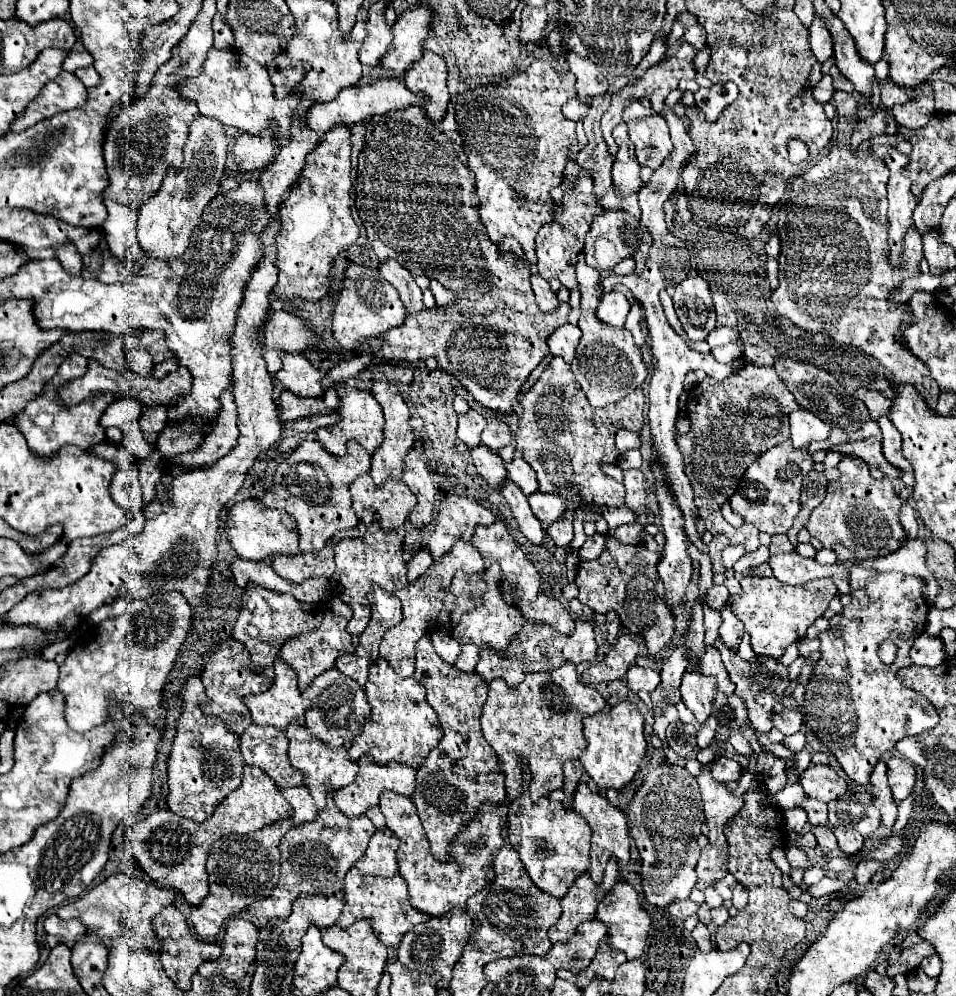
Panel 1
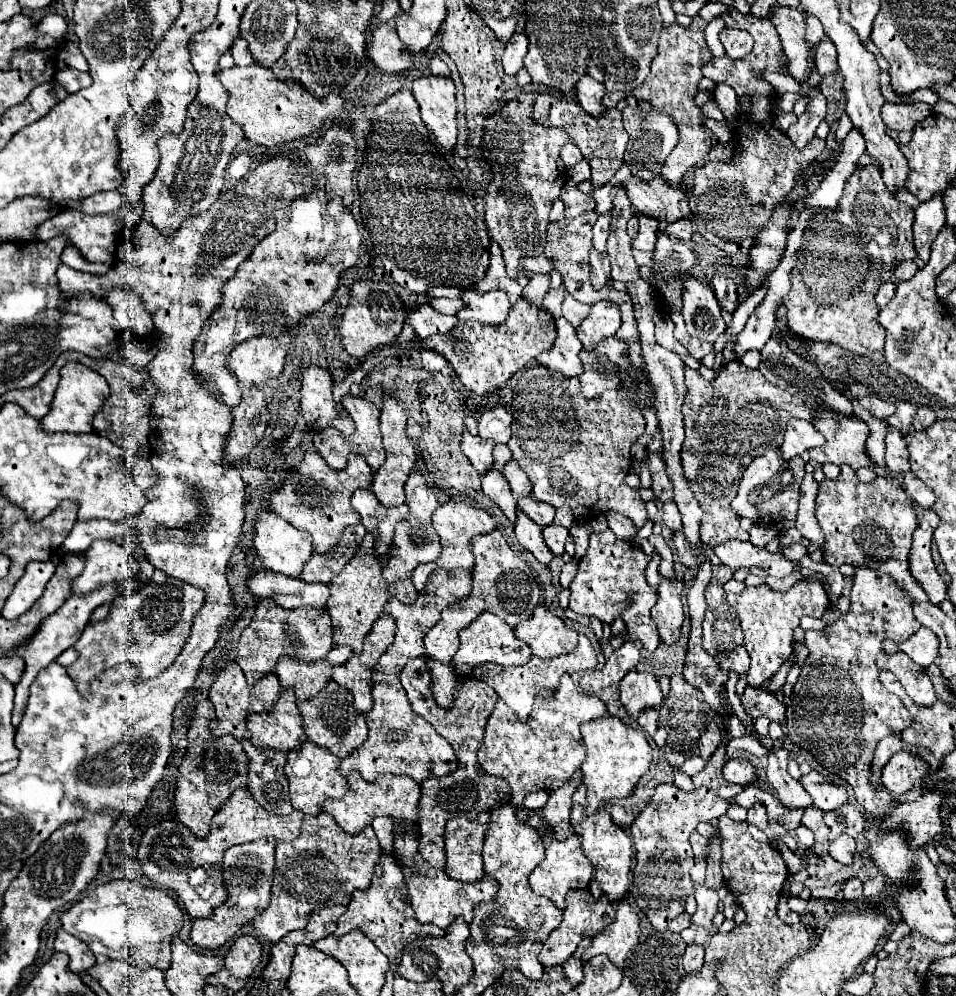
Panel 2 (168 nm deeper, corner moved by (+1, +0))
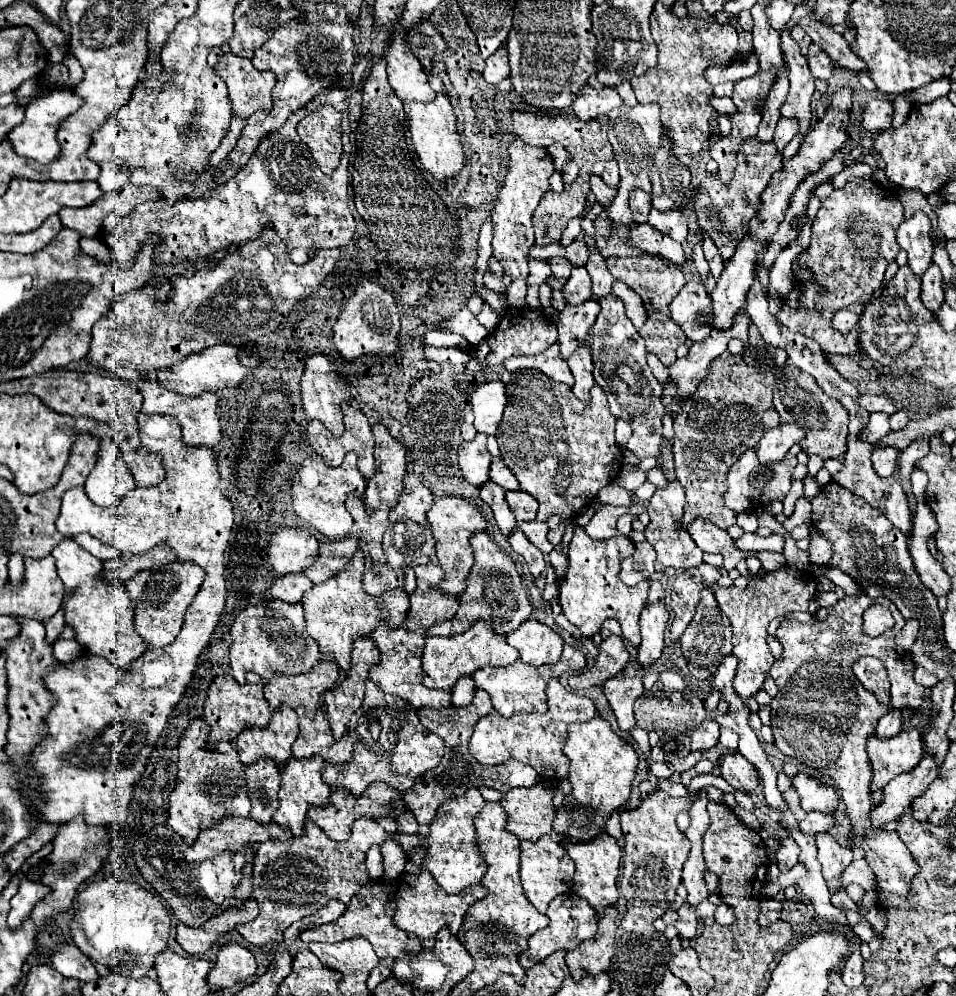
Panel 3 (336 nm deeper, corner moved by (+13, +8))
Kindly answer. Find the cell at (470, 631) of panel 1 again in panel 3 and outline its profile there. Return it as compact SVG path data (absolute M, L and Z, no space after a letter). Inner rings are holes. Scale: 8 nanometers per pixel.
M477 621L471 629L467 629L461 635L453 635L453 637L427 637L427 645L423 651L423 685L429 689L443 689L443 691L451 691L453 685L465 677L465 675L473 675L473 671L477 671L479 667L485 665L511 665L513 661L517 661L519 655L513 647L509 647L509 643L505 641L505 637L497 635L485 621Z

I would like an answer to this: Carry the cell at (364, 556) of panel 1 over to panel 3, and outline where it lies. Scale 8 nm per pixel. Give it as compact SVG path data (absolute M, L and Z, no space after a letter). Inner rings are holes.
M357 551L353 561L349 561L349 567L345 567L325 583L313 585L303 597L309 635L319 643L321 653L339 665L343 675L347 675L351 667L353 641L371 635L377 629L379 621L385 621L389 627L399 627L409 609L409 595L405 593L405 589L391 589L375 599L373 595L367 595L363 589L363 571L365 559L363 553Z

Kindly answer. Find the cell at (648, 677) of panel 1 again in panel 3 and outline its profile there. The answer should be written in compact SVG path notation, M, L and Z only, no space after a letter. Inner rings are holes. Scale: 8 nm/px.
M613 677L603 685L605 697L617 717L619 729L621 731L631 731L635 727L635 717L633 717L633 703L637 697L643 695L643 681L639 677Z

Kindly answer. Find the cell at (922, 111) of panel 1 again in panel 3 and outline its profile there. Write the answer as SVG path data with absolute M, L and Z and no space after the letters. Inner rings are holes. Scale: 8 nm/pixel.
M873 99L861 113L861 127L871 133L879 133L891 127L893 105L889 99Z

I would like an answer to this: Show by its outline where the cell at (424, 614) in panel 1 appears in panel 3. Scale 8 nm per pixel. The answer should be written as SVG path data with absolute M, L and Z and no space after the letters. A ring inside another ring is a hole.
M423 565L423 567L415 569L417 571L417 589L409 595L411 607L407 611L405 623L401 627L387 627L385 623L381 623L377 627L377 631L373 631L373 635L371 635L371 639L375 641L375 645L379 649L381 663L369 671L369 679L373 683L377 683L379 691L401 697L413 709L421 709L421 707L441 709L441 707L449 707L451 705L451 695L449 693L427 689L427 687L421 685L421 681L423 681L421 655L423 655L423 647L425 647L425 631L429 627L437 625L437 623L453 619L453 615L459 609L457 597L445 595L445 593L435 589L435 585L439 583L439 577L441 577L441 569L433 571L435 565L431 565L429 569L427 567L429 565Z

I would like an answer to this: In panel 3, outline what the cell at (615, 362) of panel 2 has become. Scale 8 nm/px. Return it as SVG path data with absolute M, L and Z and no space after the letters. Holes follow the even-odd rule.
M579 347L569 359L569 369L575 377L575 385L573 385L573 393L577 399L581 399L583 403L591 403L591 387L595 385L593 379L593 363L591 363L591 349L589 347Z

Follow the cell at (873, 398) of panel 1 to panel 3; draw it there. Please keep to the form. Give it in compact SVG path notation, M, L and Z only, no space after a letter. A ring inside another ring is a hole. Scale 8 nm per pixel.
M861 393L859 397L859 404L863 409L867 409L869 413L875 413L875 411L881 411L881 413L887 413L887 415L893 415L897 413L897 405L895 401L891 401L889 397L885 395L871 395L871 393Z

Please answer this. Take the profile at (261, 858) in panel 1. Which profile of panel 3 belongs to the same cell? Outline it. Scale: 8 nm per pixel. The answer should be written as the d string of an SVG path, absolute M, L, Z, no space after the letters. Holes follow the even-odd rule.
M249 899L239 909L231 907L231 909L223 911L221 915L209 919L201 927L187 927L187 925L179 923L175 939L185 949L185 953L203 955L213 945L217 945L219 937L223 937L225 933L229 933L231 929L235 929L241 923L253 921L257 915L259 915L259 905L255 899Z

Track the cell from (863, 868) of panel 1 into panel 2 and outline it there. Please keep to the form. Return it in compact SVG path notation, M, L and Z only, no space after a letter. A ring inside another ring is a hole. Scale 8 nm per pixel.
M851 877L843 883L843 895L847 901L863 899L863 881L859 877Z

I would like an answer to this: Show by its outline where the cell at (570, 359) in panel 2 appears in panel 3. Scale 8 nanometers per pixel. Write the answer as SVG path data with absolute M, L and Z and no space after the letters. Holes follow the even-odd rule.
M551 345L547 351L539 353L539 355L533 355L533 357L513 357L513 359L507 359L503 363L503 367L507 371L515 371L515 369L537 369L545 375L549 375L551 379L559 381L559 383L565 383L569 387L573 387L575 379L567 367L567 361L559 357L559 345Z

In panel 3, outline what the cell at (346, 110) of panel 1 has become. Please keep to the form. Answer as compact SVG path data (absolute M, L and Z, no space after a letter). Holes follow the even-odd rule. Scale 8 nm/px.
M233 53L223 55L215 65L215 71L229 87L233 115L247 119L259 109L269 111L272 108L272 91L277 81L273 72L259 71L253 67L249 59L237 57ZM233 65L235 65L235 75L233 75Z

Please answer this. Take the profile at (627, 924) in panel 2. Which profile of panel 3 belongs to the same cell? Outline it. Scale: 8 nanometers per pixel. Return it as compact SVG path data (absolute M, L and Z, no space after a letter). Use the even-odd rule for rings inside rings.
M609 907L605 915L599 919L599 929L597 935L585 943L581 943L577 949L569 951L565 955L569 973L573 979L581 979L581 975L597 975L605 973L607 967L611 965L613 951L615 951L615 919L617 919L617 909Z

